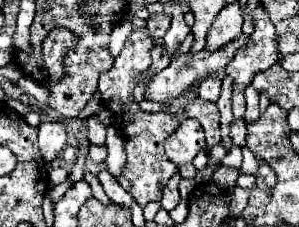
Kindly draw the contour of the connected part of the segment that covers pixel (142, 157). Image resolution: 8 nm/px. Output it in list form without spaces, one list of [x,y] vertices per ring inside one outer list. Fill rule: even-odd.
[[[135,30],[127,40],[125,48],[121,50],[121,54],[117,56],[117,62],[113,64],[113,68],[101,76],[101,86],[99,86],[103,106],[113,112],[113,122],[117,124],[117,128],[123,132],[123,138],[125,138],[127,162],[125,162],[125,170],[117,176],[117,180],[127,192],[133,194],[139,206],[147,206],[149,202],[161,200],[163,188],[167,186],[169,178],[179,172],[179,168],[171,164],[171,160],[167,160],[163,152],[163,144],[167,136],[175,132],[175,128],[179,126],[179,120],[165,112],[157,112],[157,114],[141,112],[133,100],[133,88],[141,72],[149,68],[153,48],[155,48],[155,40],[147,32]]]

